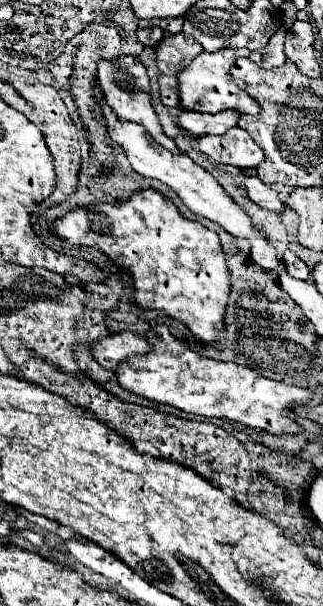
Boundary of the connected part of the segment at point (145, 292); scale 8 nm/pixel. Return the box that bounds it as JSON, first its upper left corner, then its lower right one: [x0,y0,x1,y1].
[53,189,231,343]

